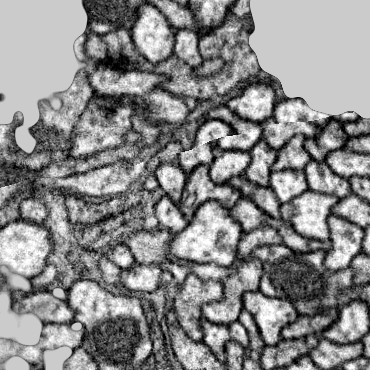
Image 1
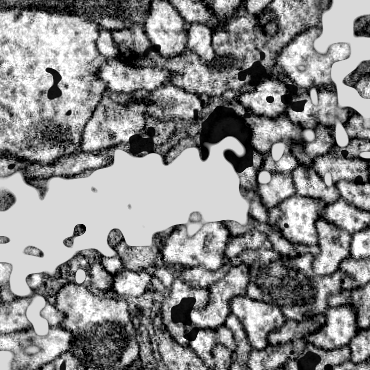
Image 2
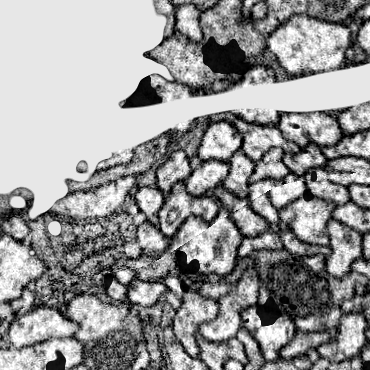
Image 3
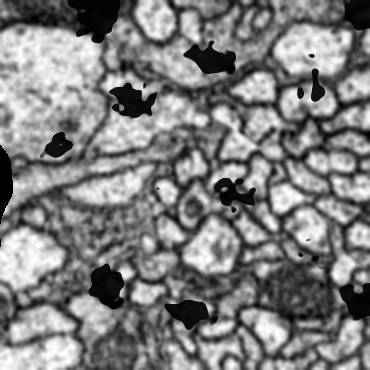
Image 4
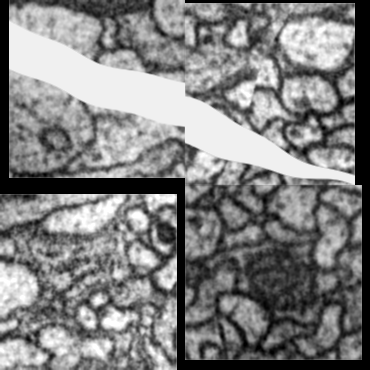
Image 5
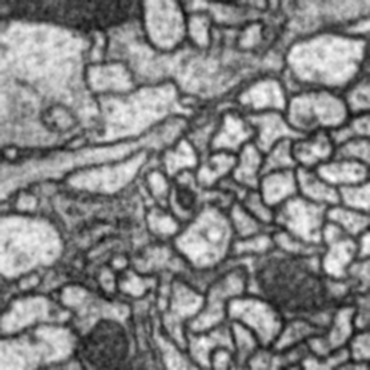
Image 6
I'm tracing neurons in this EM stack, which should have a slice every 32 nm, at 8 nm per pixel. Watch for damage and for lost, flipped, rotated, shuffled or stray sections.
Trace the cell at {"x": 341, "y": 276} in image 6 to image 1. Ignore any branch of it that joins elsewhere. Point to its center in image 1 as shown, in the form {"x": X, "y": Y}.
{"x": 346, "y": 238}

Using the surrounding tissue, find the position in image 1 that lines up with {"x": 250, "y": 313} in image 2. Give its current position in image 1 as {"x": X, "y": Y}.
{"x": 263, "y": 309}

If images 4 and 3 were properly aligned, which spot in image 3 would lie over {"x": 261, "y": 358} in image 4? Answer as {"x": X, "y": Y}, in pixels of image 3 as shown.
{"x": 263, "y": 362}

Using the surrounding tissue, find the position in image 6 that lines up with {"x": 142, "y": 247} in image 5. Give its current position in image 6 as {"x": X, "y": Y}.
{"x": 160, "y": 212}

